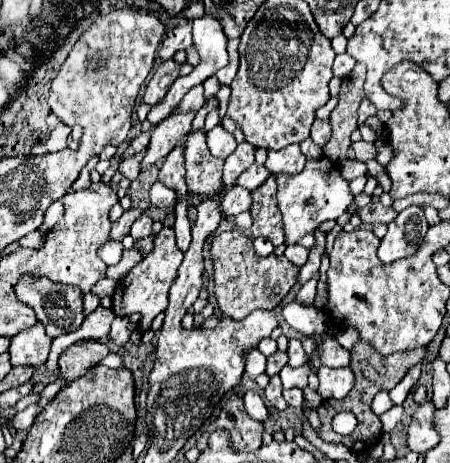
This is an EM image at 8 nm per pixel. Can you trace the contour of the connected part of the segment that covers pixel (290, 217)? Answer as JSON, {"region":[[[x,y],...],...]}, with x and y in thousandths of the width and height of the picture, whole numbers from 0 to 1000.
{"region":[[[731,339],[682,343],[678,365],[660,378],[620,374],[616,387],[616,438],[629,464],[633,486],[633,529],[656,529],[669,512],[700,503],[713,482],[744,477],[767,451],[784,438],[784,417],[776,408],[776,391],[758,382],[753,352],[736,348]]]}

